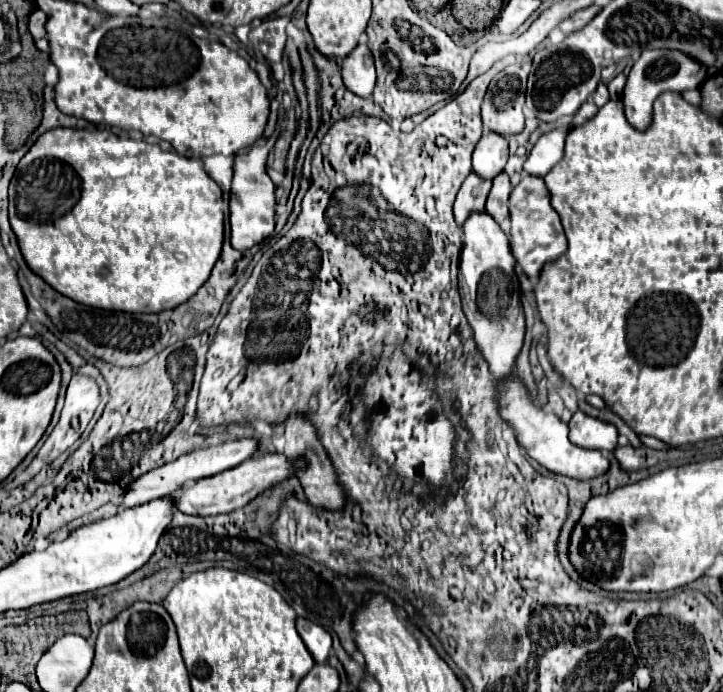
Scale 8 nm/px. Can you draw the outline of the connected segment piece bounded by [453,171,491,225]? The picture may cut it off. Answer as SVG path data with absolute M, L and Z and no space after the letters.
M475 171L469 173L469 177L463 181L463 185L457 193L455 205L453 205L453 213L455 213L459 225L463 225L465 219L473 211L483 211L485 209L485 199L487 199L489 189L491 189L491 179L479 177Z

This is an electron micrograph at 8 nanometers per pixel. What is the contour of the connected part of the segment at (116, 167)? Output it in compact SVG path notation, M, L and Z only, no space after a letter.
M59 127L43 133L27 151L27 155L19 161L17 171L11 179L9 187L9 221L19 239L21 253L27 265L53 285L59 293L73 301L81 301L83 305L93 305L99 309L117 309L129 313L157 313L165 309L175 309L177 305L185 303L189 297L197 293L197 289L209 279L213 265L217 263L223 247L223 233L225 233L225 215L223 215L223 191L221 187L209 177L203 167L201 159L187 159L175 151L163 151L159 145L151 145L145 141L125 139L119 137L115 141L113 133L108 129L71 129Z

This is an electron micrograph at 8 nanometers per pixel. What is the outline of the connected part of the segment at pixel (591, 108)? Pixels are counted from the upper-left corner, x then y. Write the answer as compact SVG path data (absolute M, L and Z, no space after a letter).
M591 101L583 103L583 107L581 107L581 109L577 111L577 115L573 117L573 125L583 125L583 123L589 121L595 113L597 113L597 105L595 105L595 103L591 103Z

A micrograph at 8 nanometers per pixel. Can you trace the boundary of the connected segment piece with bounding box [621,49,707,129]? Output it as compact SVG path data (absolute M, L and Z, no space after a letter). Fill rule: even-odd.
M645 49L639 57L639 61L631 67L631 73L627 77L627 85L623 91L623 105L627 121L635 129L649 127L651 121L651 107L653 101L665 93L665 91L685 91L685 89L697 89L707 79L707 67L701 65L695 57L691 57L685 51L677 49Z

